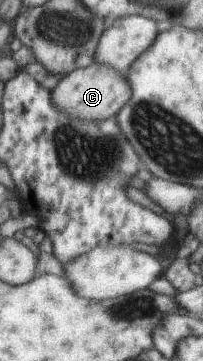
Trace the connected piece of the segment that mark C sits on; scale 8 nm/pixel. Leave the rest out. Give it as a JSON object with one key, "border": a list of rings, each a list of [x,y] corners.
{"border":[[[90,63],[64,76],[50,91],[53,105],[70,118],[86,121],[106,120],[114,117],[130,99],[131,87],[124,75],[100,64]]]}

